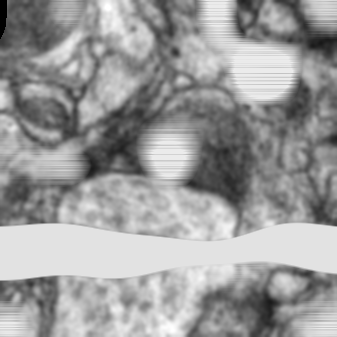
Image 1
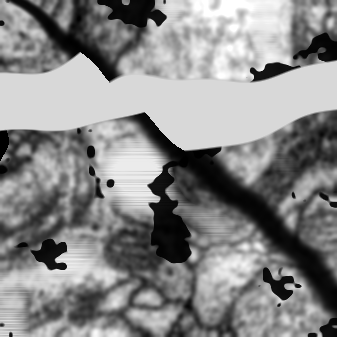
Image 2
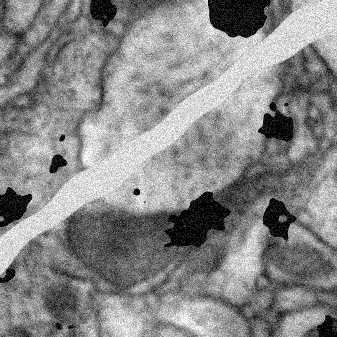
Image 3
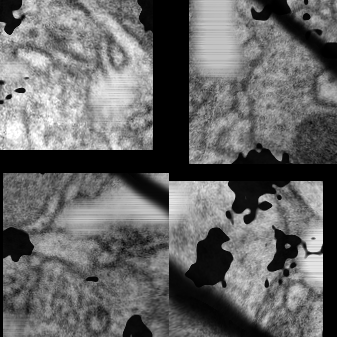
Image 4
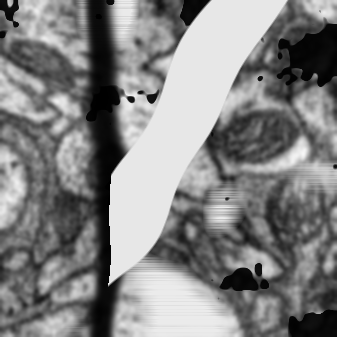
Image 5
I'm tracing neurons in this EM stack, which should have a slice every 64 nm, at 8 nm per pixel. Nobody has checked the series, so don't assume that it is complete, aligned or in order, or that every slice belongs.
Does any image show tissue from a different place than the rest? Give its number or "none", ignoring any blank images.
5

